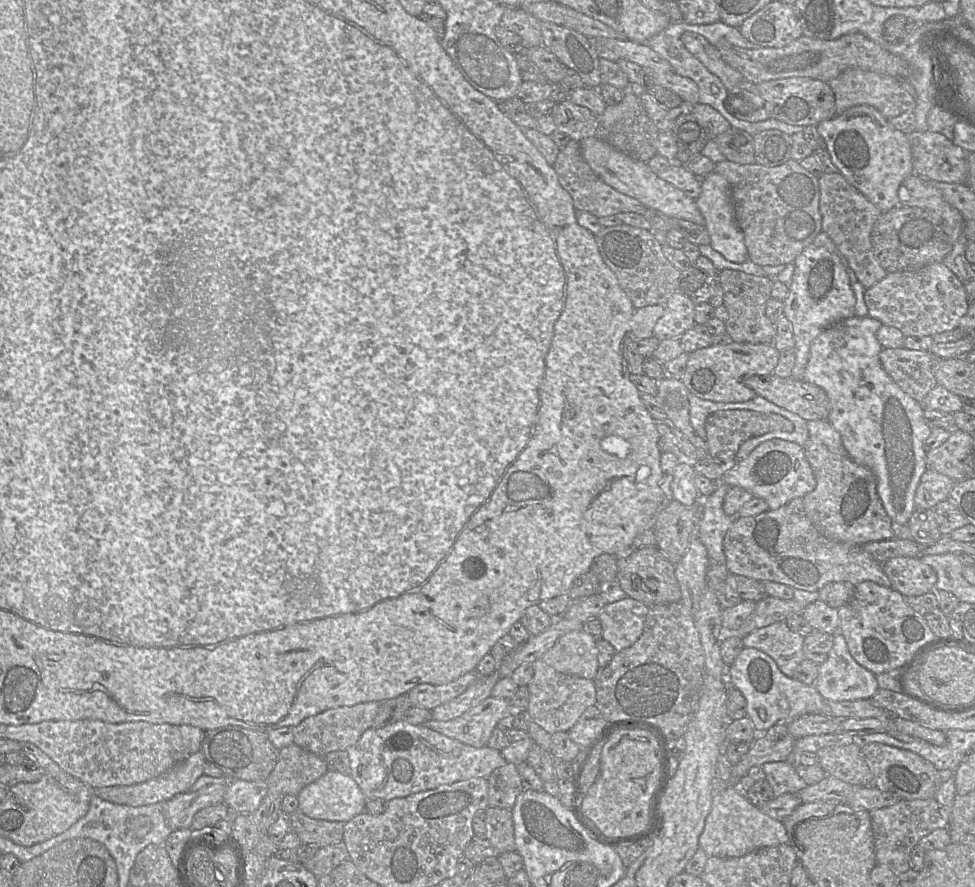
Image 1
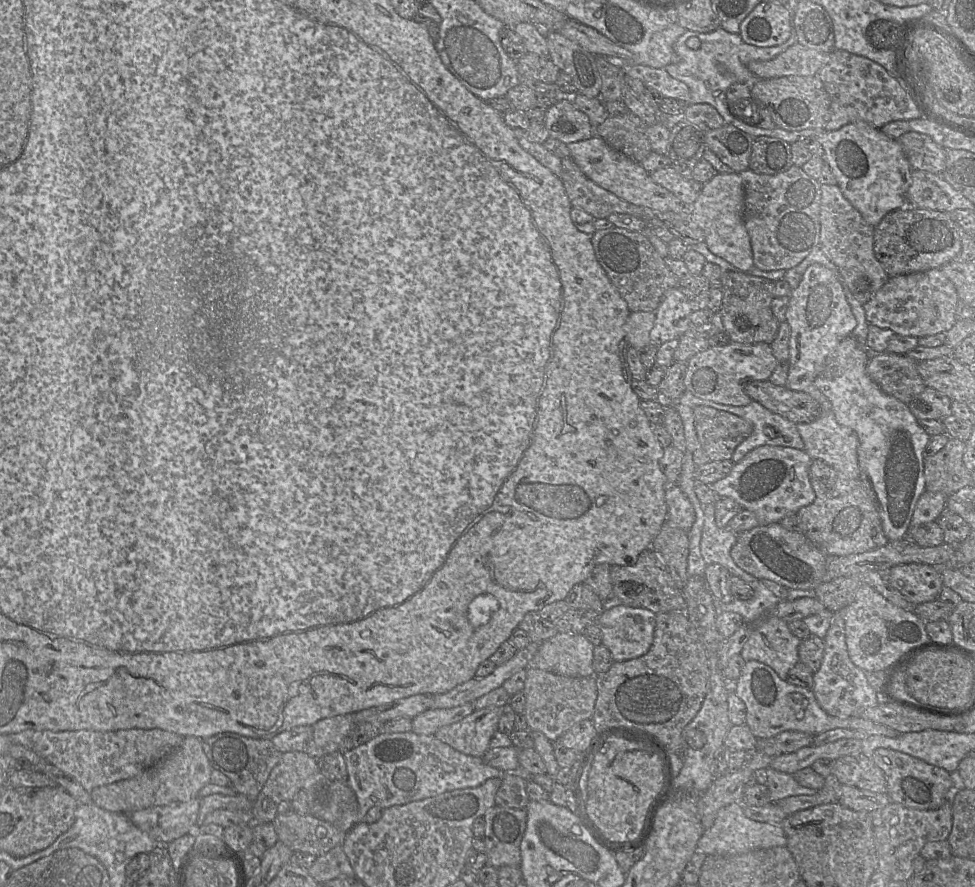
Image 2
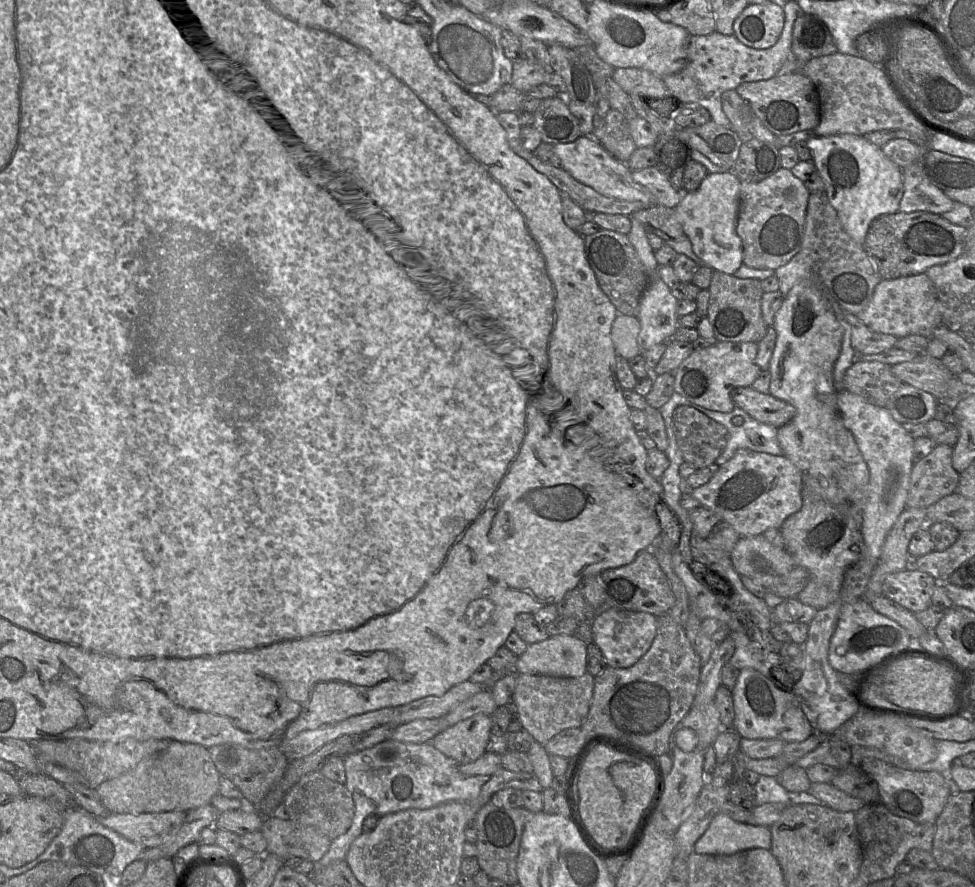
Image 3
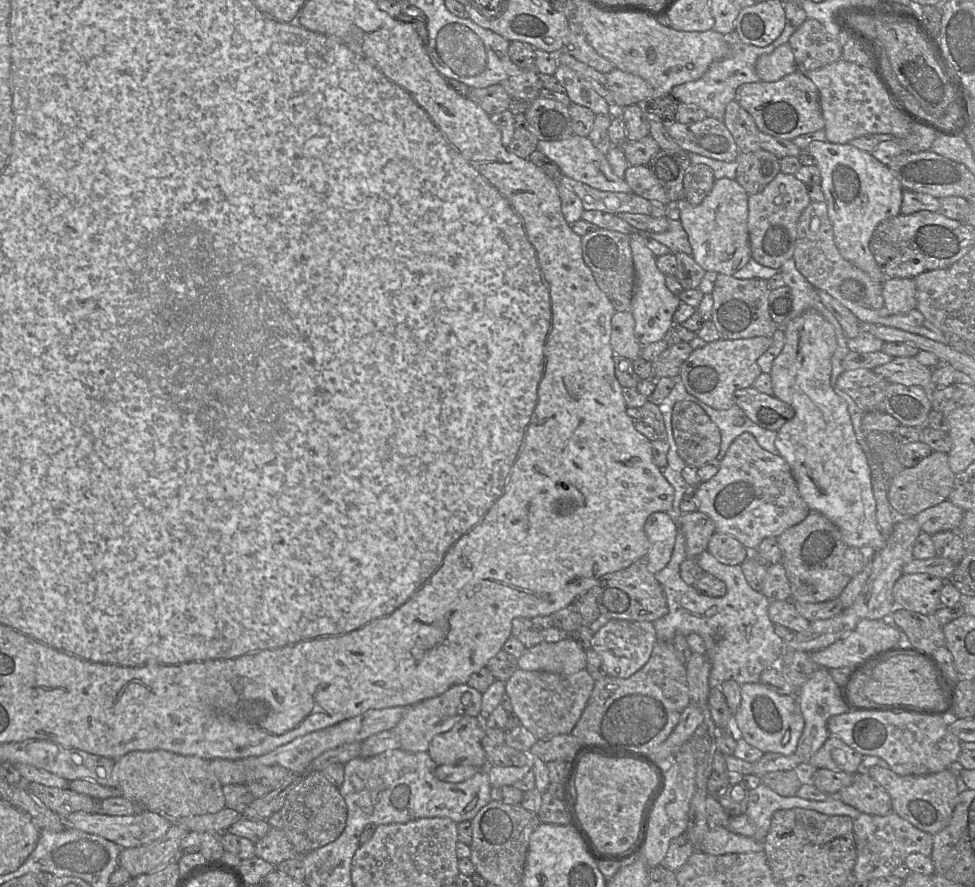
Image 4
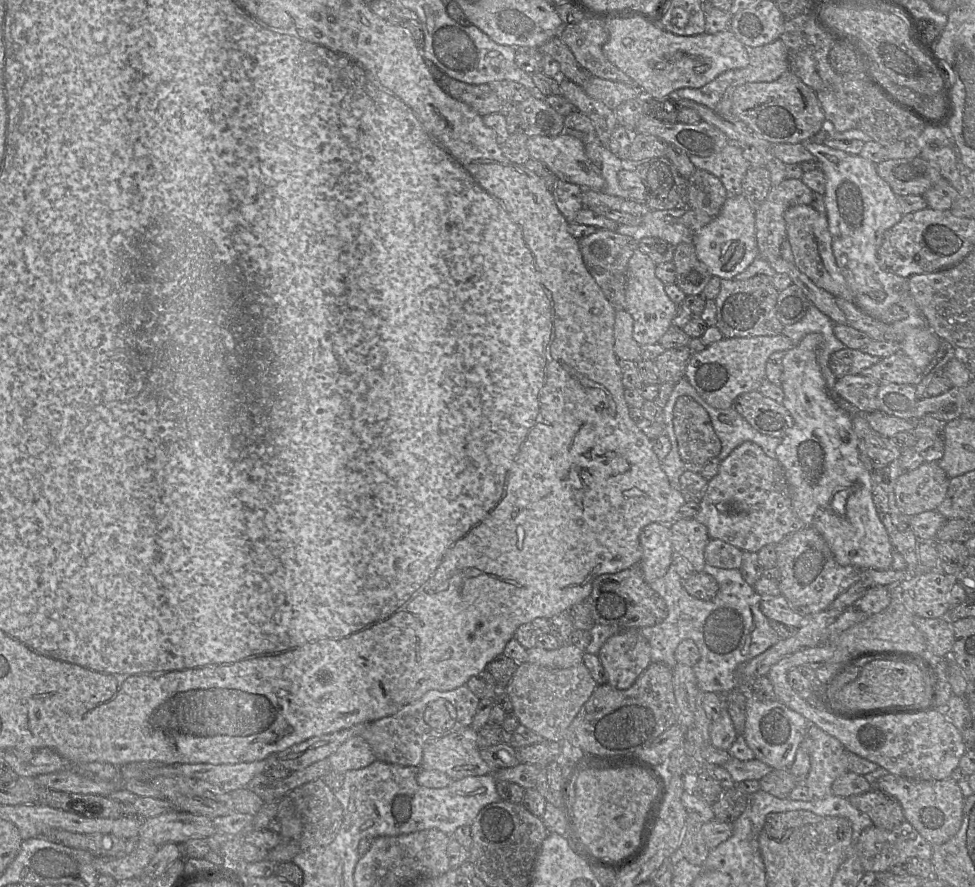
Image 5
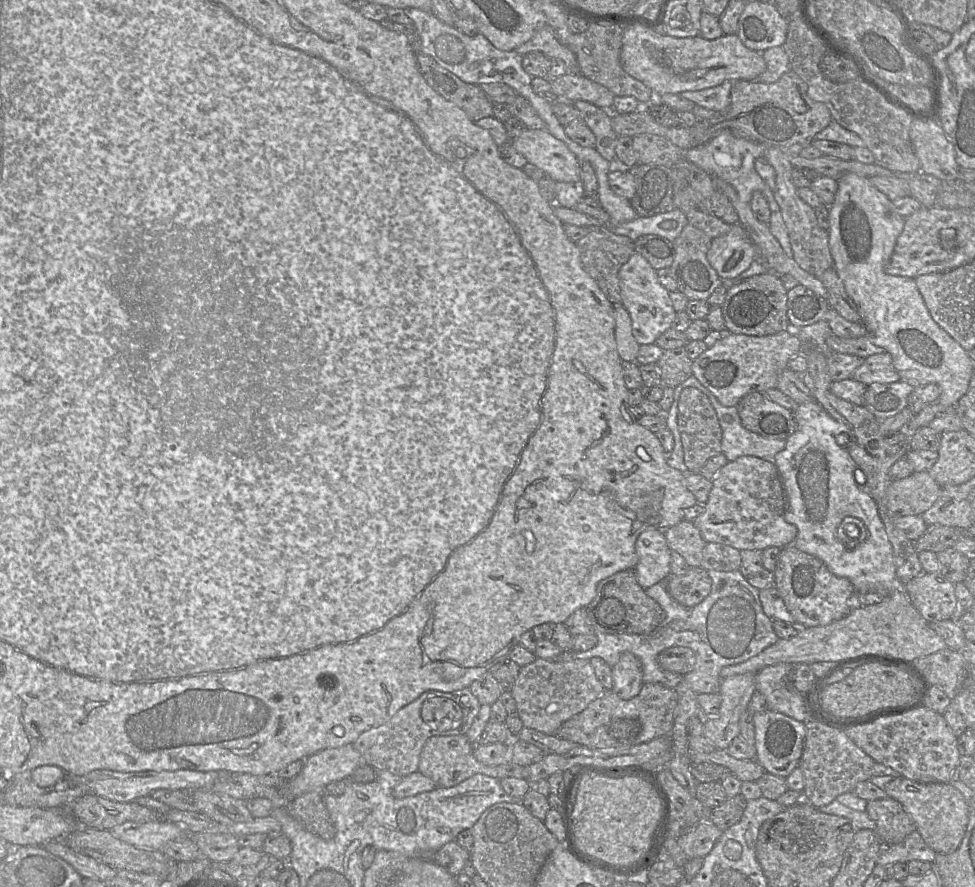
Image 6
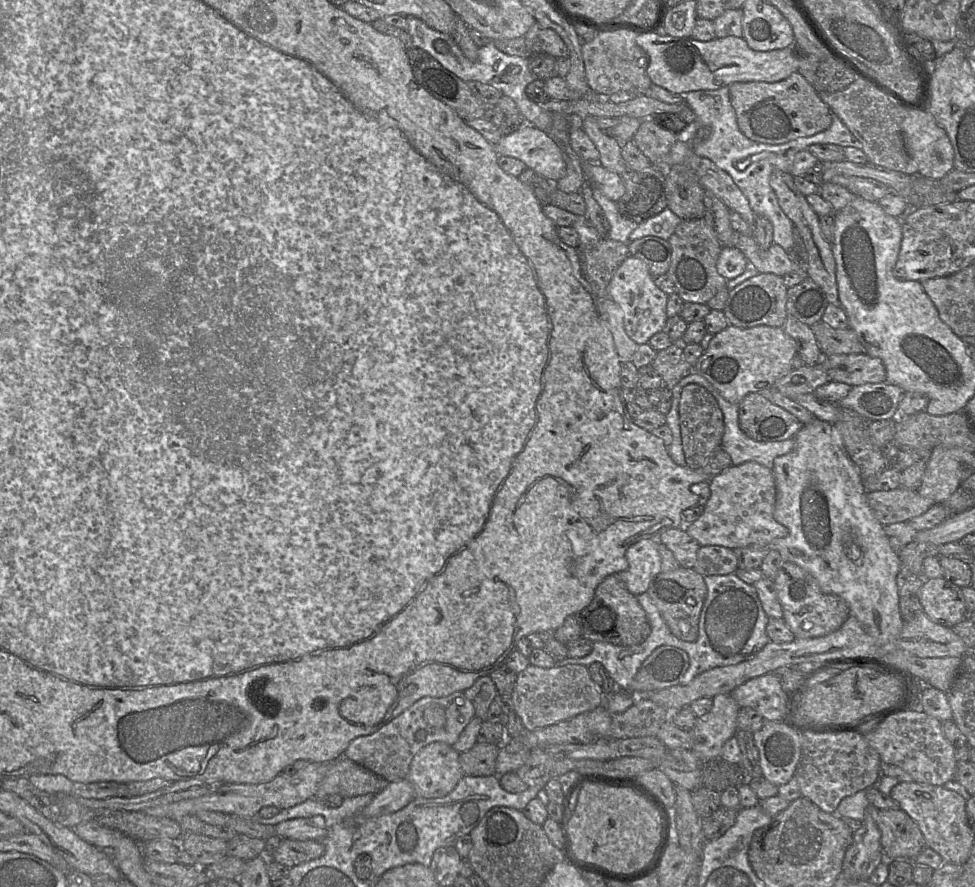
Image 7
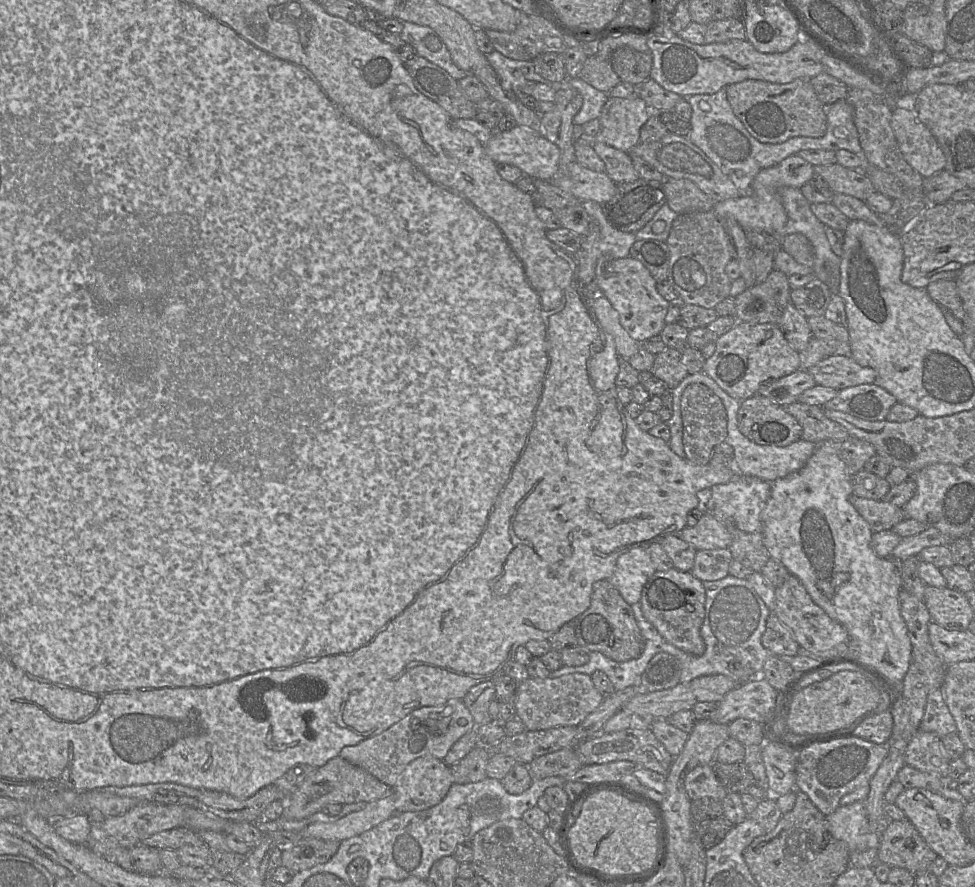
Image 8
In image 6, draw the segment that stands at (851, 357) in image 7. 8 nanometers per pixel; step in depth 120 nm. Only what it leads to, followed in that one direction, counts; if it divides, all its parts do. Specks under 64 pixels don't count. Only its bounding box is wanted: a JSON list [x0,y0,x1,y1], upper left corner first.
[851,352,901,386]

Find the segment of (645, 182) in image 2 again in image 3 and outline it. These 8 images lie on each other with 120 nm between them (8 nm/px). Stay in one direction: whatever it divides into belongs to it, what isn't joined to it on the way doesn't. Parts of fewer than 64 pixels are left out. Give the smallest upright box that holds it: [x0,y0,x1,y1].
[553,136,655,205]

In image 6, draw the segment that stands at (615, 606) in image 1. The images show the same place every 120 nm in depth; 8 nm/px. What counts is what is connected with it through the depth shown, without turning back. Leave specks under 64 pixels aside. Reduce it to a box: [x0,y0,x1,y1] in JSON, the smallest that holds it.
[611,653,643,700]

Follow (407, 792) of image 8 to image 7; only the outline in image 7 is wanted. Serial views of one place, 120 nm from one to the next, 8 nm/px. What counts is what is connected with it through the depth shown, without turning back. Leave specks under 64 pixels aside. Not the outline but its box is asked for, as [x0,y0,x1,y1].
[406,742,464,799]

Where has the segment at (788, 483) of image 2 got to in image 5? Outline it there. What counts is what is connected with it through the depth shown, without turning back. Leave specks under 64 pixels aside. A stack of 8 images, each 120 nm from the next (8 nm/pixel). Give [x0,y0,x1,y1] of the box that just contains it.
[694,441,805,552]

